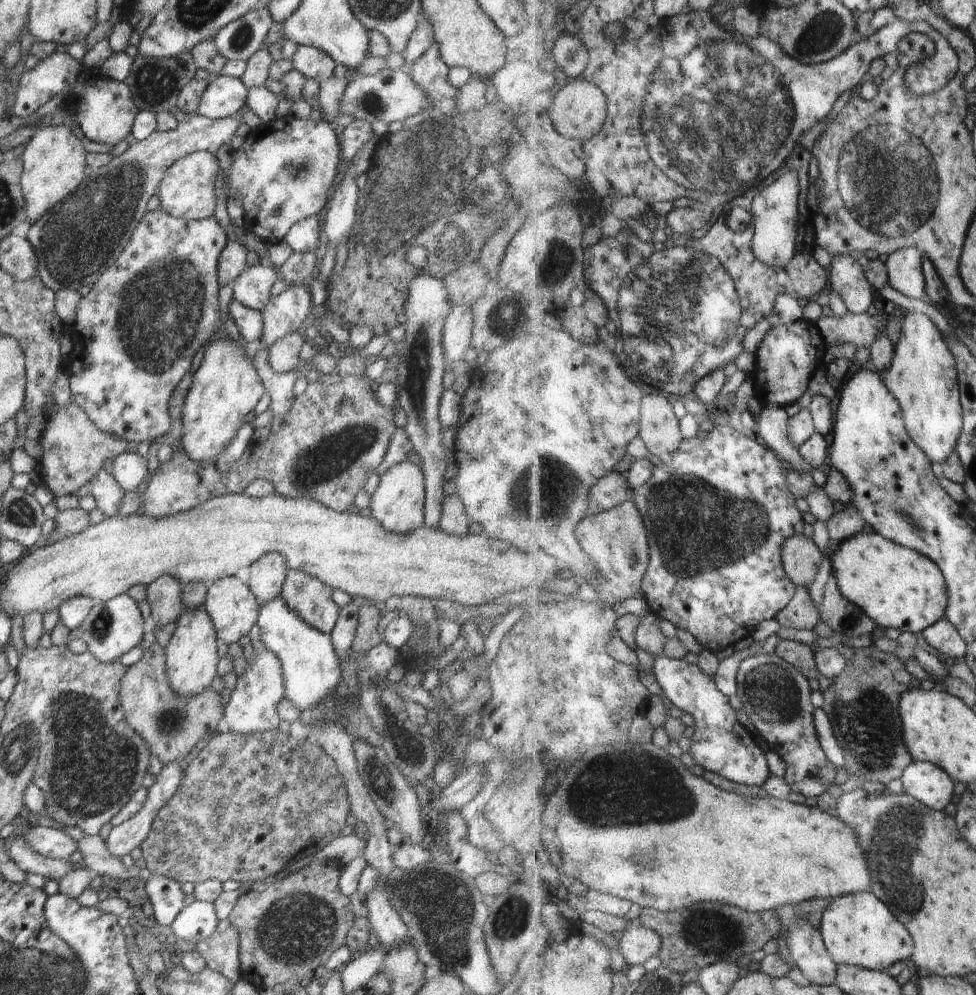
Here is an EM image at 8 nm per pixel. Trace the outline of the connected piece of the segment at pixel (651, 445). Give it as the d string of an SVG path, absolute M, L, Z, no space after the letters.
M656 393L644 398L641 438L657 461L666 454L674 456L683 446L680 420L666 396Z

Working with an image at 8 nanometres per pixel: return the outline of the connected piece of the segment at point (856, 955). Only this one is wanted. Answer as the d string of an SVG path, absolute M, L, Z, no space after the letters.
M874 892L838 897L826 910L822 924L828 950L840 965L862 966L870 970L889 970L898 962L912 963L914 938L887 903Z

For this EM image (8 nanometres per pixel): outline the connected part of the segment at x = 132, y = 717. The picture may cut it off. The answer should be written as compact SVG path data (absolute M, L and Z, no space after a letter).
M156 642L153 643L152 646L150 646L150 648L146 648L146 650L144 650L144 656L142 656L142 658L140 658L140 660L138 660L136 664L127 668L126 673L124 674L124 677L122 678L121 681L118 699L121 708L123 709L125 718L127 719L128 725L147 743L150 753L152 755L155 755L161 761L161 764L163 766L173 761L178 761L182 763L186 756L190 754L191 750L196 747L196 744L200 742L200 740L208 740L214 734L218 733L217 725L219 724L222 718L222 712L225 703L224 700L225 697L219 696L218 693L212 688L207 689L206 691L203 691L201 694L198 694L194 697L181 698L180 696L177 696L169 688L168 680L166 679L165 676L165 649L162 648L162 646L159 646Z

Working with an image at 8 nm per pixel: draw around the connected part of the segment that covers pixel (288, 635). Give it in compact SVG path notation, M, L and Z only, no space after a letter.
M281 596L259 608L257 623L261 640L281 665L285 698L304 715L308 708L324 702L329 696L337 696L343 687L342 665L337 658L331 636L312 629L283 602Z

